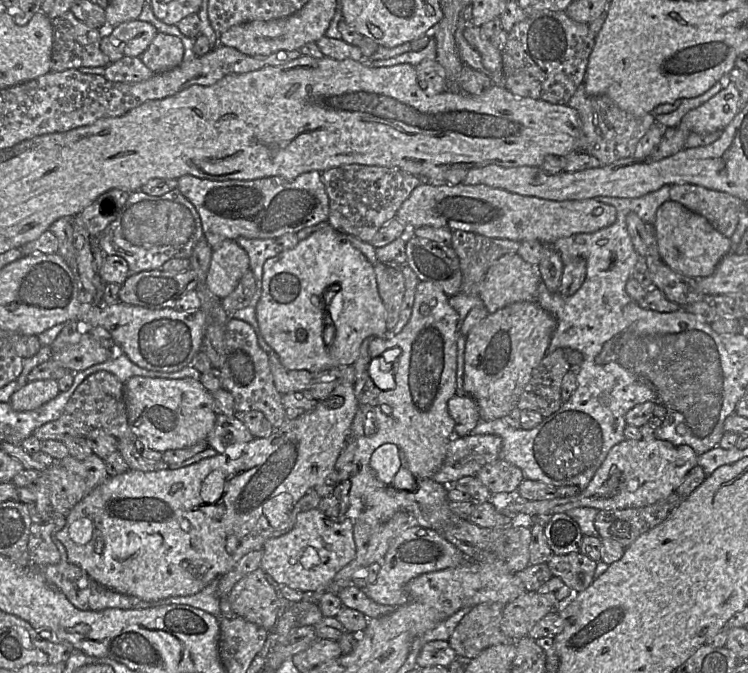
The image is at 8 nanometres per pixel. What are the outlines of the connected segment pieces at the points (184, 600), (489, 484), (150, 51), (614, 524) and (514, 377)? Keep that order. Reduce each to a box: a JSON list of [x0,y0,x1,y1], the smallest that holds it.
[[137,580,221,619],[476,459,525,495],[140,31,184,73],[594,465,706,548],[463,302,556,421]]

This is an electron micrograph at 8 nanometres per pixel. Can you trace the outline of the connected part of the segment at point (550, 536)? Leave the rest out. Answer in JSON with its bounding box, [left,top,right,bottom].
[544,513,583,555]

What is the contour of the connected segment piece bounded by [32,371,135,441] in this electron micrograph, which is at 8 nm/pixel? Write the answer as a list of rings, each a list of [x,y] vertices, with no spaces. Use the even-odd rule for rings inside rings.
[[[98,371],[85,378],[68,400],[62,415],[57,420],[37,428],[32,436],[40,441],[48,439],[62,441],[65,436],[86,438],[94,429],[103,429],[116,439],[133,441],[135,437],[128,424],[124,383],[108,371]]]

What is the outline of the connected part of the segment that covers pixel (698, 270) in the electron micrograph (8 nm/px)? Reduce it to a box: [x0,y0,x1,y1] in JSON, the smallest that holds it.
[653,199,732,277]

